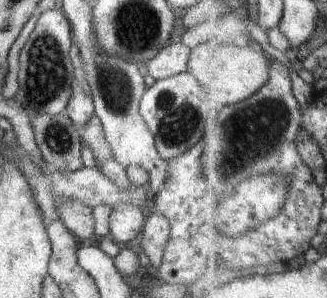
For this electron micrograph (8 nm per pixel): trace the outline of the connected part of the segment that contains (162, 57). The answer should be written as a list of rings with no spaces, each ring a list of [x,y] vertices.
[[[175,38],[147,60],[145,65],[154,80],[165,79],[186,72],[190,53],[191,50]]]

